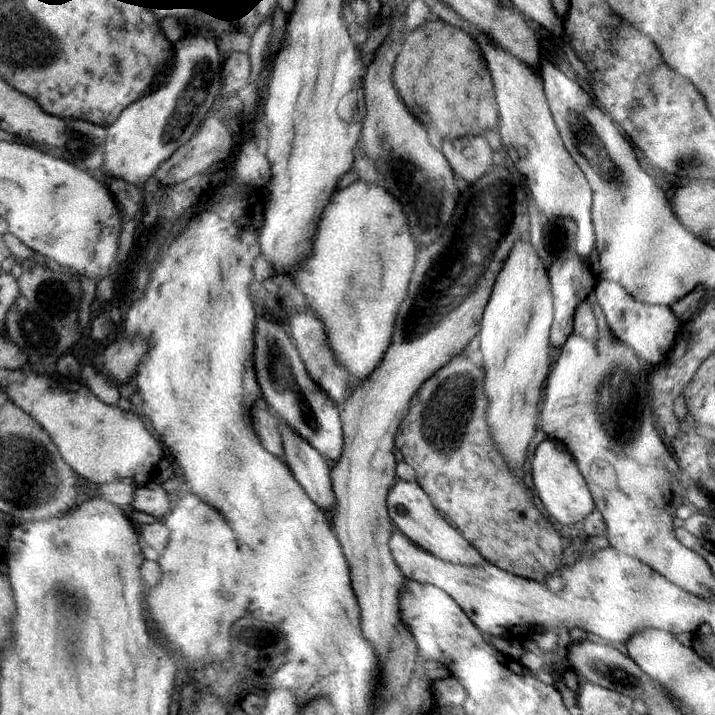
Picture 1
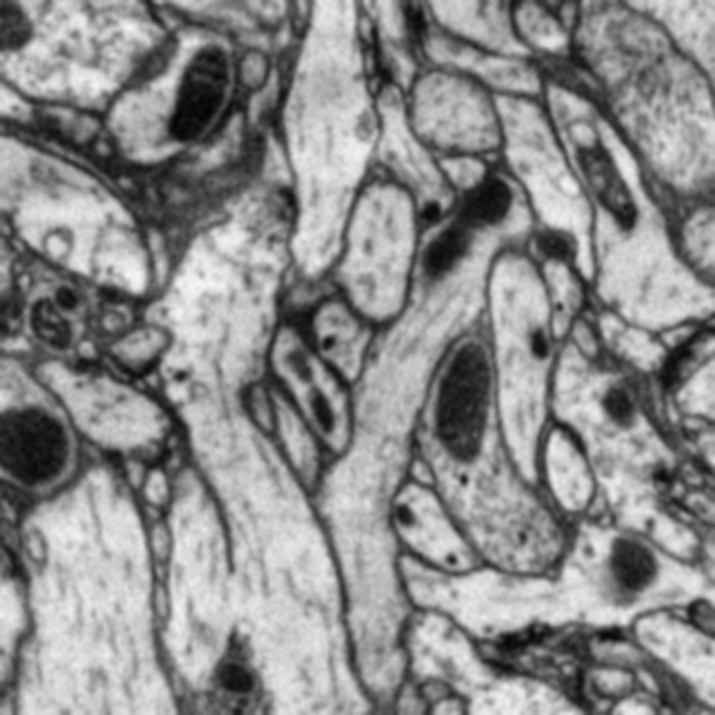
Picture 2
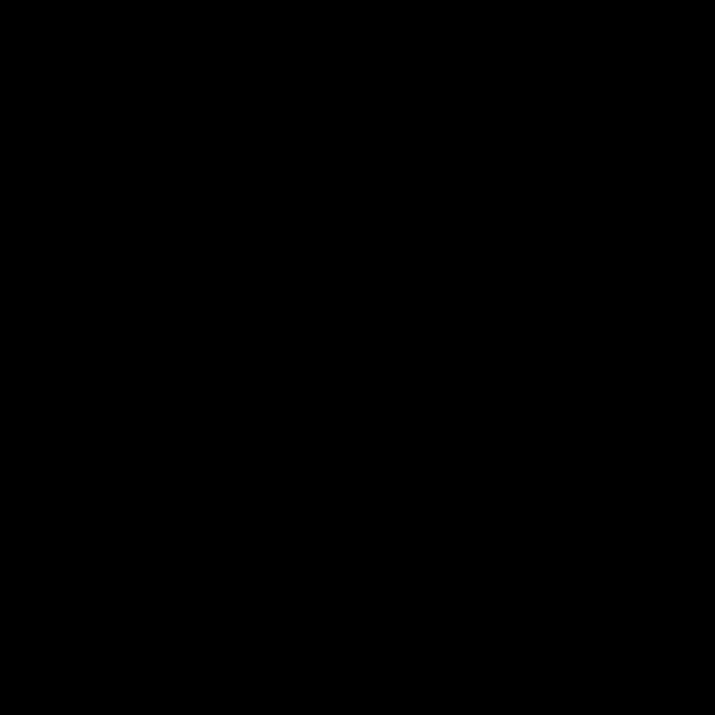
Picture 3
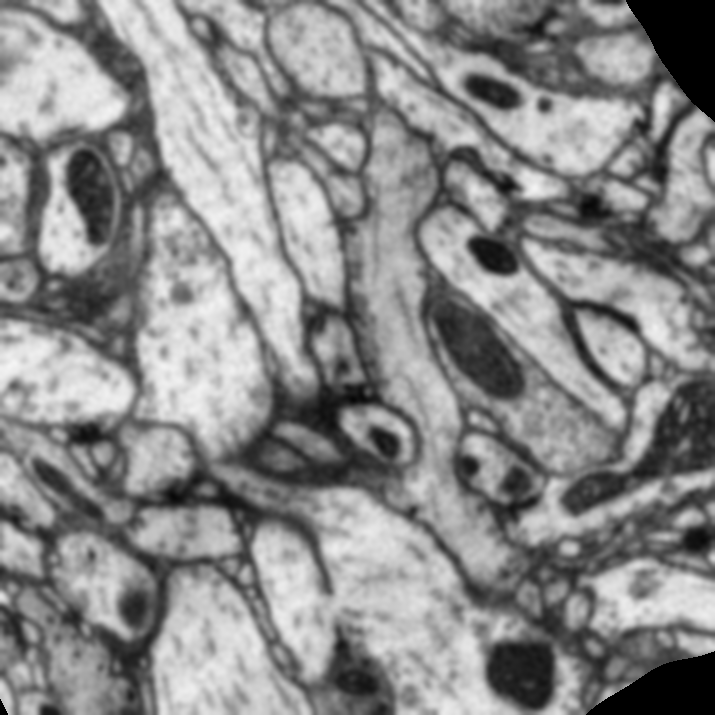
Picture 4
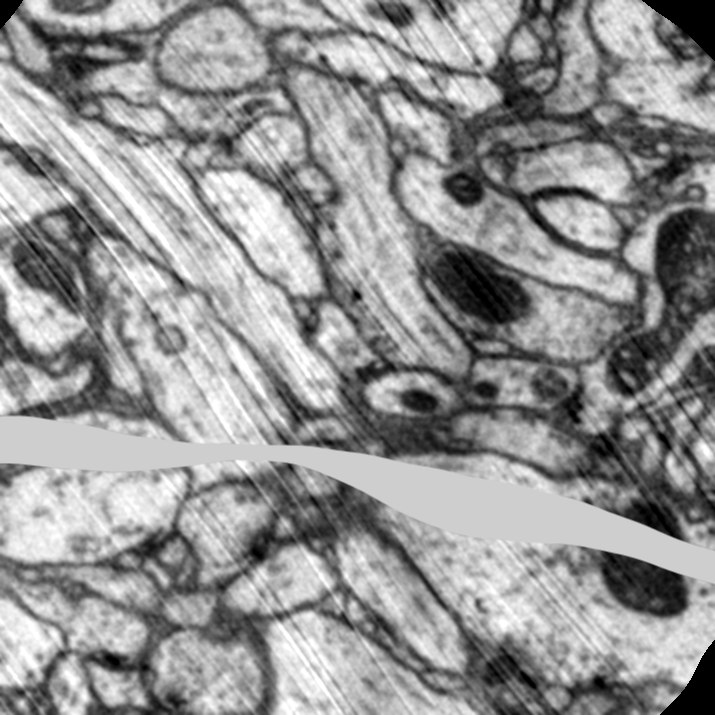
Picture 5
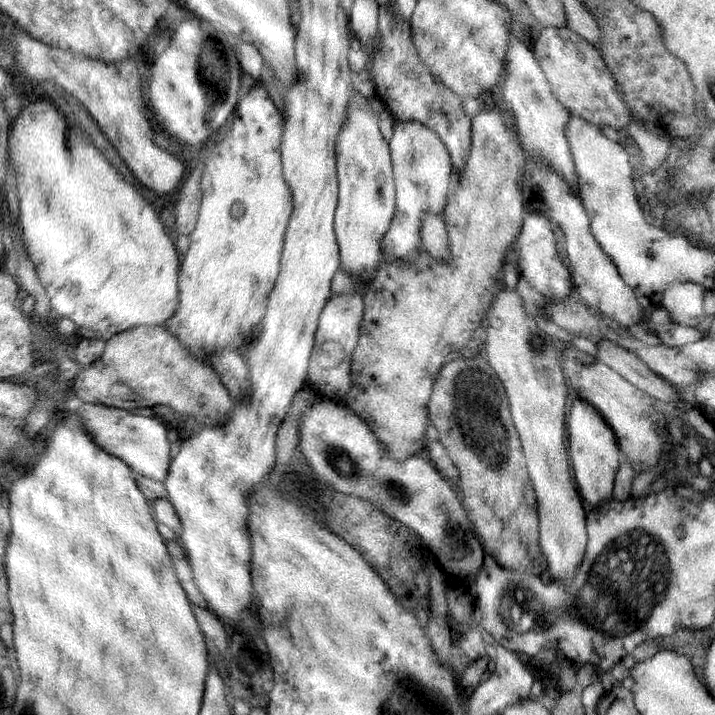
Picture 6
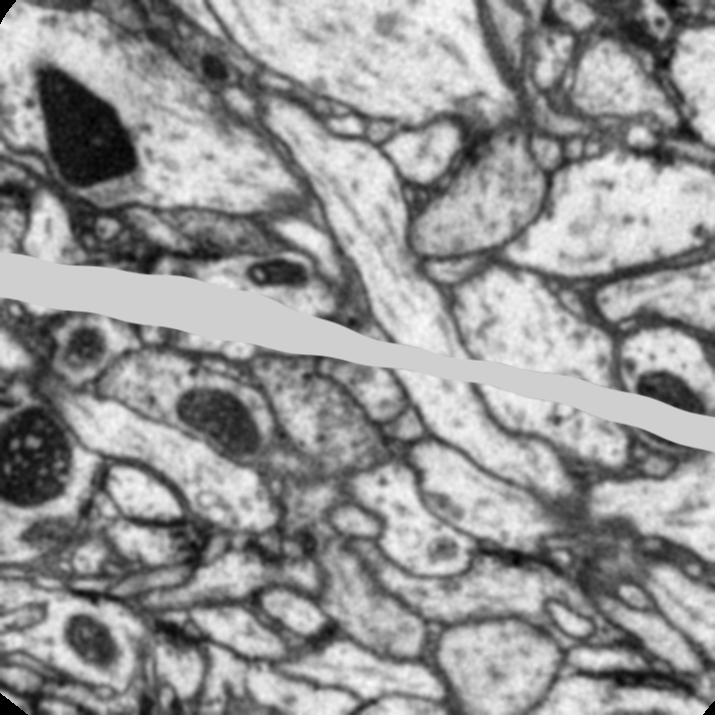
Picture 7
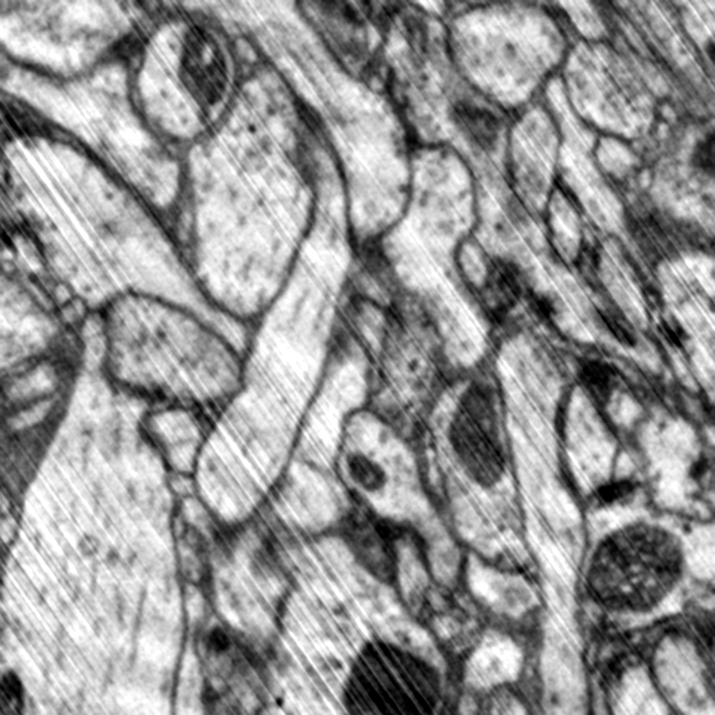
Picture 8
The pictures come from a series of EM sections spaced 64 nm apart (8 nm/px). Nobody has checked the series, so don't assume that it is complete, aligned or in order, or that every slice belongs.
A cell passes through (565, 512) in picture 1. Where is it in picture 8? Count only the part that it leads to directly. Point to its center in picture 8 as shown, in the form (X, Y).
(590, 446)

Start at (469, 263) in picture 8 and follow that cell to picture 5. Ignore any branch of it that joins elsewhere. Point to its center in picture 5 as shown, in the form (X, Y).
(317, 186)

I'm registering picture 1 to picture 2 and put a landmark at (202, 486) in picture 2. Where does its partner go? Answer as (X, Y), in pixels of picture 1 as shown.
(209, 500)

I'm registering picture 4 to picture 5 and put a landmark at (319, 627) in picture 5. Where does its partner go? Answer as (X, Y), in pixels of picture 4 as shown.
(210, 579)

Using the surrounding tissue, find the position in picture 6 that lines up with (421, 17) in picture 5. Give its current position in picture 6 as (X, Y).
(624, 213)

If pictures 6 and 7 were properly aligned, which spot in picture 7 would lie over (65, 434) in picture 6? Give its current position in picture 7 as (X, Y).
(479, 80)

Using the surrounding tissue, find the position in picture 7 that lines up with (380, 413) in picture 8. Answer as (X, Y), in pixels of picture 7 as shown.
(293, 362)

